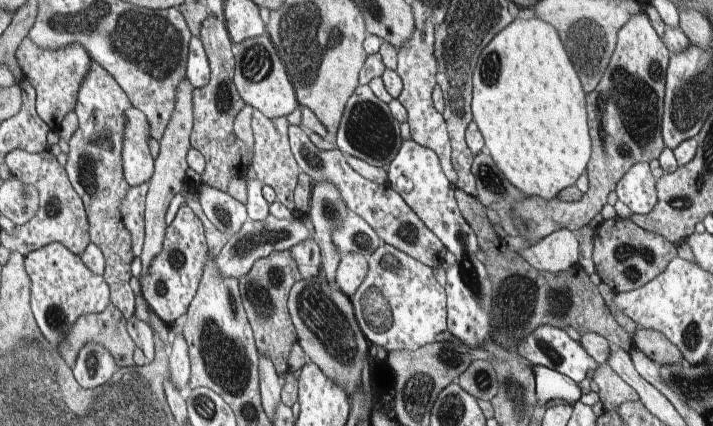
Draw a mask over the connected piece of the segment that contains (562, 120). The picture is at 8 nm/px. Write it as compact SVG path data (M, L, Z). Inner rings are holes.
M515 17L514 22L510 26L506 26L501 30L482 50L481 57L476 62L473 76L474 88L474 122L478 124L478 128L484 136L484 142L496 162L496 166L502 170L502 174L508 178L508 182L512 186L516 186L518 190L522 190L524 194L530 197L540 197L546 200L553 200L558 196L558 192L575 184L580 178L580 174L589 166L590 160L590 134L589 124L586 124L586 100L584 100L584 90L582 90L582 82L578 80L576 74L577 68L573 64L573 60L569 56L569 52L565 48L565 44L561 40L561 35L556 27L549 22L544 22L540 18L520 18Z

